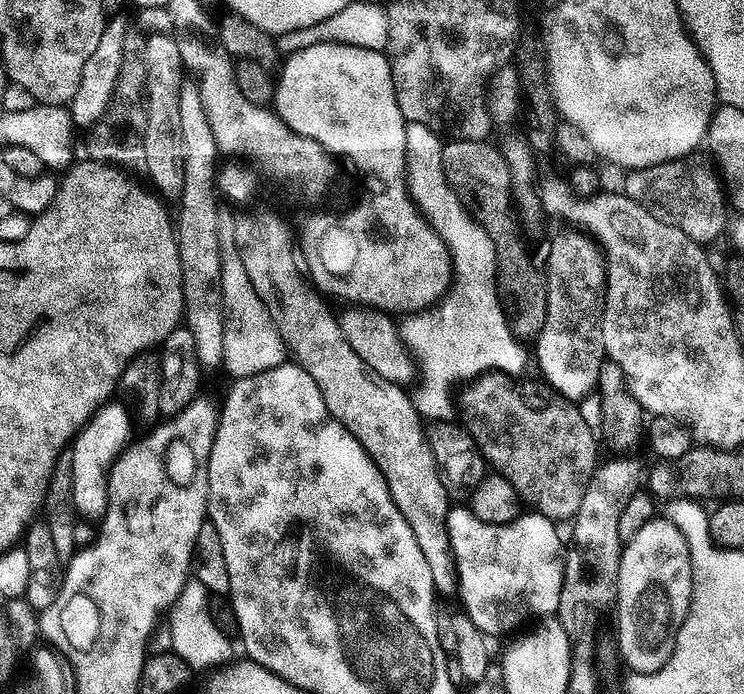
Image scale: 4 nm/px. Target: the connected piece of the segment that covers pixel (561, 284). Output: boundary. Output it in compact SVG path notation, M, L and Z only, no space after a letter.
M568 230L572 232L556 232L552 236L552 241L548 244L548 268L546 264L546 279L548 282L548 297L546 298L546 322L542 322L542 330L534 337L536 344L536 356L534 352L534 364L540 367L540 372L544 375L543 383L562 401L579 402L589 395L595 389L598 382L598 374L600 367L604 365L604 343L602 342L602 314L604 313L604 282L606 279L606 269L604 260L600 250L595 246L595 243L578 230Z

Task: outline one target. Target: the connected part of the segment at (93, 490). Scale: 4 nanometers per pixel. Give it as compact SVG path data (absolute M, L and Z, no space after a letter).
M110 400L97 408L71 441L73 506L83 519L98 520L104 515L108 505L108 472L131 437L128 415L131 418L123 403Z

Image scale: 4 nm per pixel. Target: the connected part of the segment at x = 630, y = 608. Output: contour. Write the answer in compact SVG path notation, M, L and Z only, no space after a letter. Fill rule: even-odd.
M654 518L623 545L618 566L616 644L629 673L654 674L670 662L678 630L692 601L692 563L686 538L674 522Z

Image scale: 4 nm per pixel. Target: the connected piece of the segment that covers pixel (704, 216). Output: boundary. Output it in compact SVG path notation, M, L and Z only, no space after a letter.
M695 152L682 159L631 169L625 176L628 177L622 187L623 195L638 202L638 206L654 214L660 222L681 230L697 244L706 246L723 230L725 233L728 226L726 192L709 155Z

